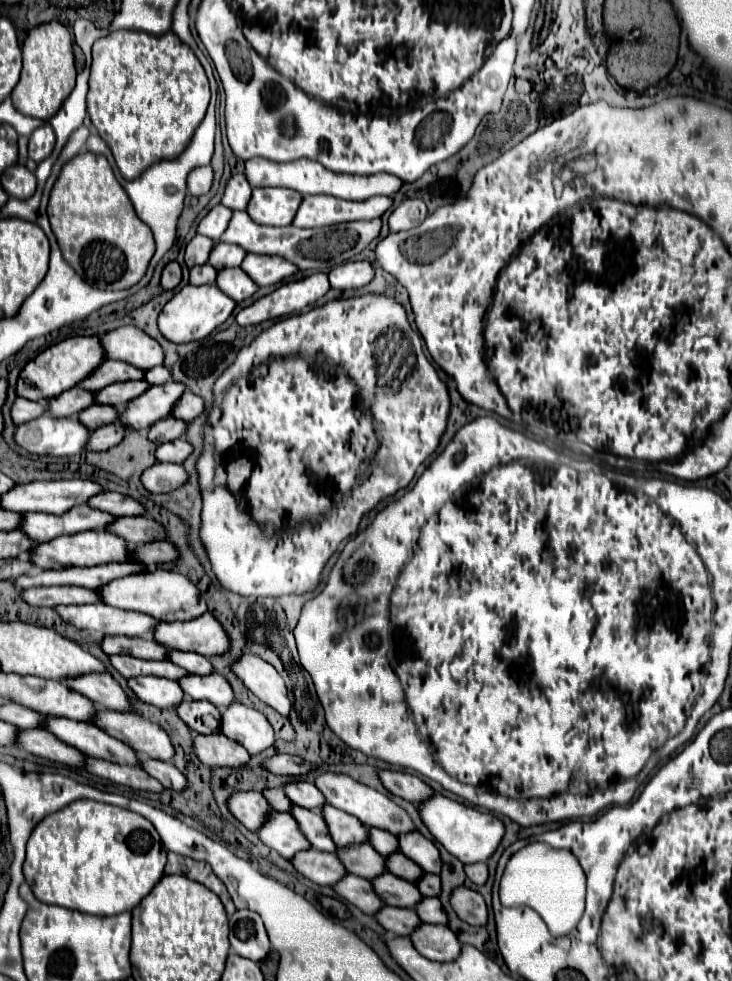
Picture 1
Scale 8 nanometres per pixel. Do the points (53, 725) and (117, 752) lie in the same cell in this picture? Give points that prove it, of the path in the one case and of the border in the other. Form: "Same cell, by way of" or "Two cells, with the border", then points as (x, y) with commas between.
Same cell, by way of (97, 750), (105, 741)

